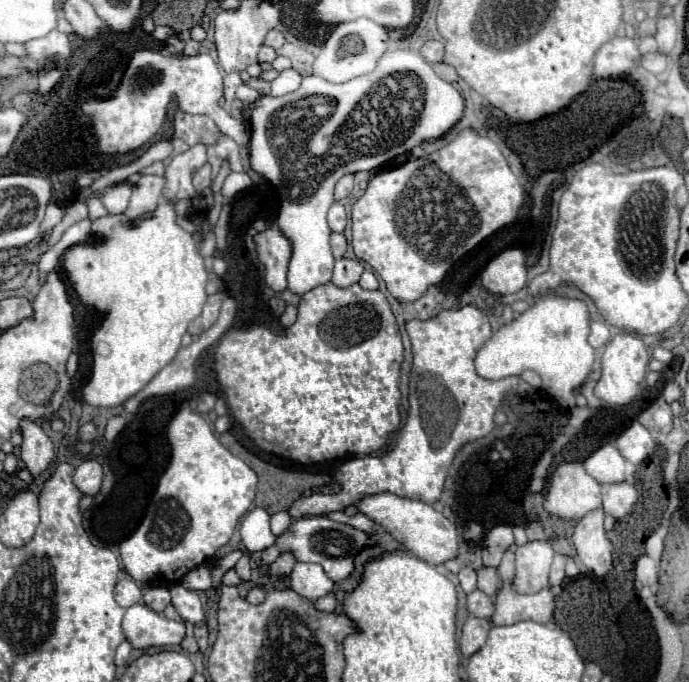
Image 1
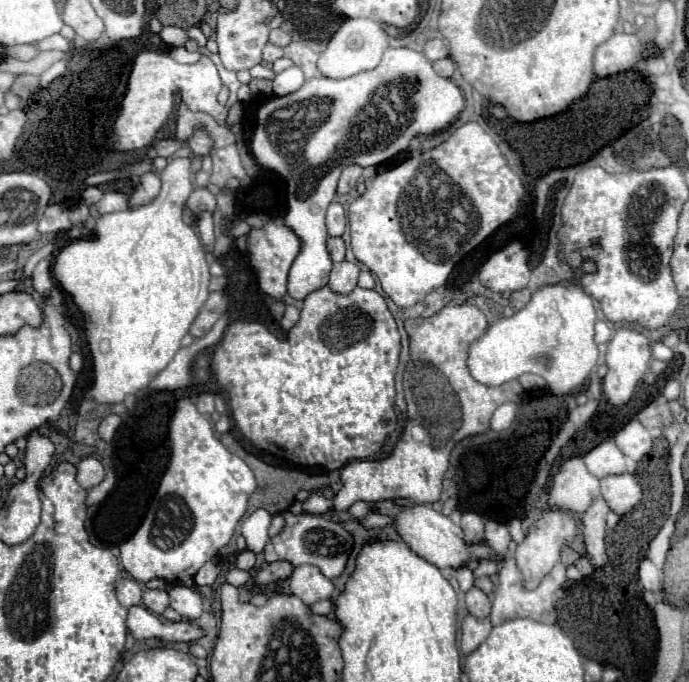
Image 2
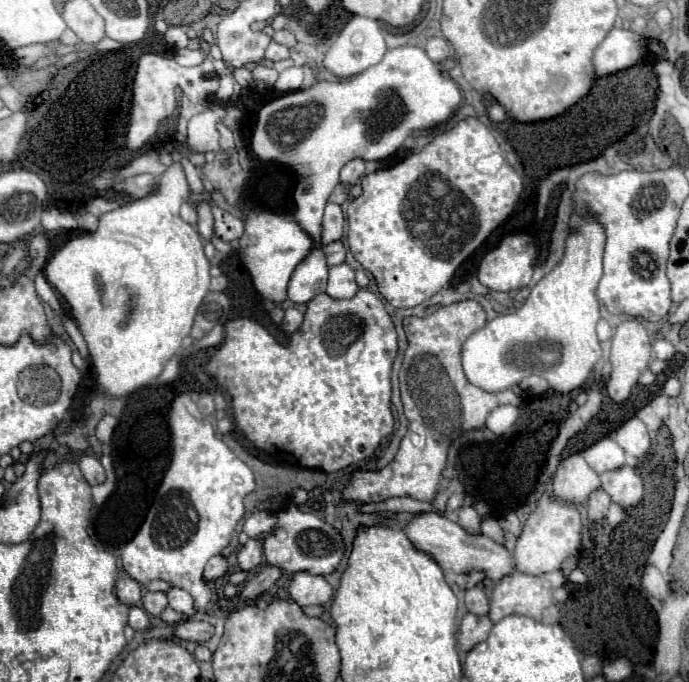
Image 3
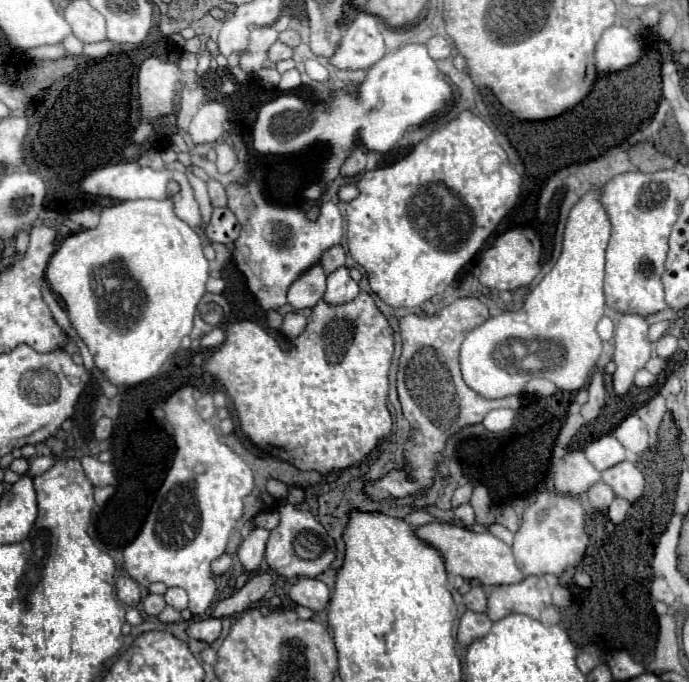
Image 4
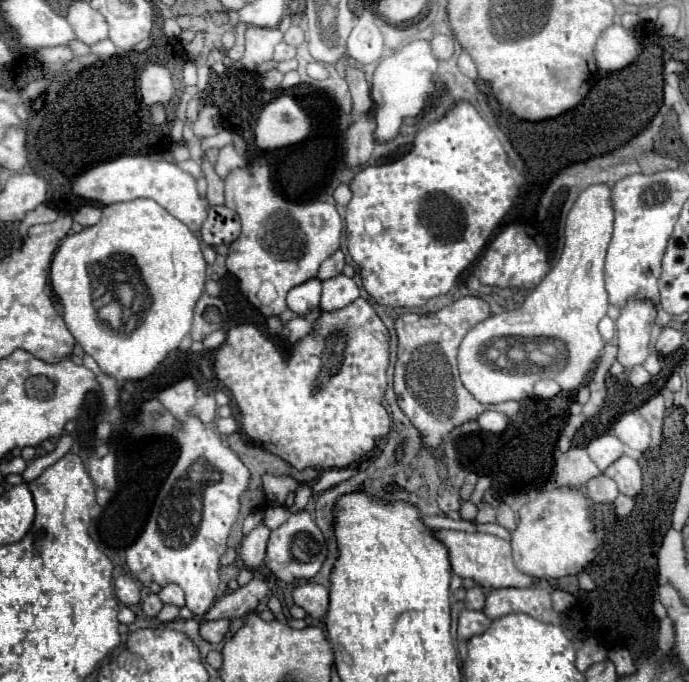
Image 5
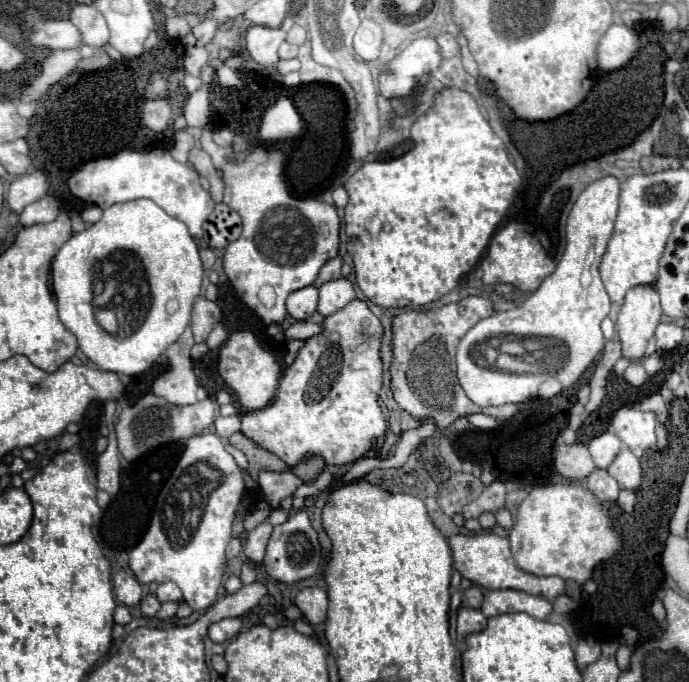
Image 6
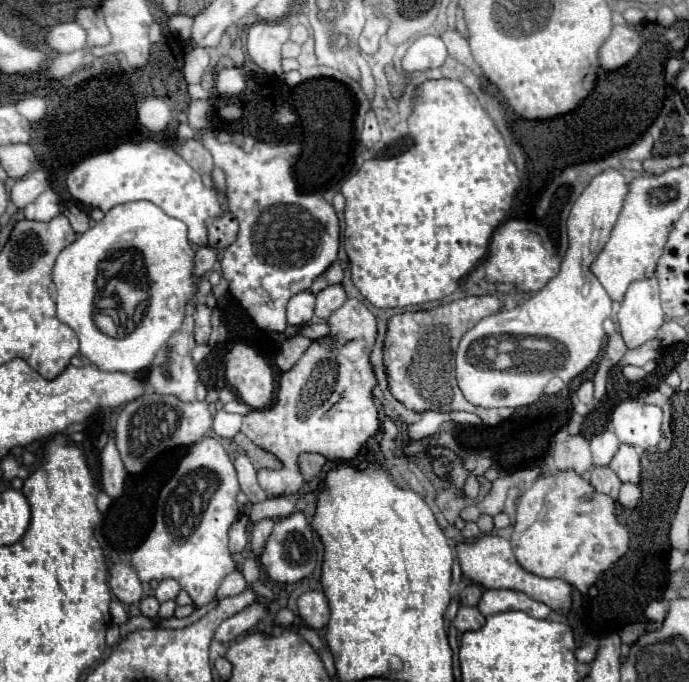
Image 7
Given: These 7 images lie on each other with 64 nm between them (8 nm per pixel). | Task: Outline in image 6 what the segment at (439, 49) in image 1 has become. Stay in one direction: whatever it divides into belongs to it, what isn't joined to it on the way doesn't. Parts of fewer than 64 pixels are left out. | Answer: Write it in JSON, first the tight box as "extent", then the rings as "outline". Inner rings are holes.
{"extent":[436,34,460,58],"outline":[[[440,34],[436,40],[440,44],[440,50],[442,50],[444,58],[452,58],[452,56],[460,54],[460,44],[458,44],[456,36],[452,36],[452,34]]]}

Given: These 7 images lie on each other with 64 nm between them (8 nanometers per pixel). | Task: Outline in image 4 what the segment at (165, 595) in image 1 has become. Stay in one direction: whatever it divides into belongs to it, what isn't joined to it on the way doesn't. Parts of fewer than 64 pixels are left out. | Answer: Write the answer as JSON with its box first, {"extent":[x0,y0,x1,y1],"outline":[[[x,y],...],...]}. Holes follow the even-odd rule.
{"extent":[144,594,166,616],"outline":[[[148,594],[146,600],[144,600],[144,612],[146,612],[148,616],[158,616],[158,614],[164,610],[164,606],[166,606],[166,602],[164,602],[164,598],[158,596],[158,594]]]}

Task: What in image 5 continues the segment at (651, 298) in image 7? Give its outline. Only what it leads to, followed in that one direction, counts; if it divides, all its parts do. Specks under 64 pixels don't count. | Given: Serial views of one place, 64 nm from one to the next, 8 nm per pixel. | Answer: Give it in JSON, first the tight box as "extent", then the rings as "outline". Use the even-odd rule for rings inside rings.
{"extent":[618,298,658,368],"outline":[[[630,298],[618,316],[618,362],[624,368],[644,364],[648,358],[650,332],[656,320],[658,304],[654,300]]]}

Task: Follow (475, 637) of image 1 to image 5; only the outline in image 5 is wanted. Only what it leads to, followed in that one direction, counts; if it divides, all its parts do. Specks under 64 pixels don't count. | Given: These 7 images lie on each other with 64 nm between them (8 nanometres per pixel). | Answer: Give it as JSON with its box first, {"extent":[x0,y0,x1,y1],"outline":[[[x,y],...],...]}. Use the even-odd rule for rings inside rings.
{"extent":[458,610,490,640],"outline":[[[462,610],[458,618],[458,640],[468,640],[476,634],[482,634],[490,624],[490,618],[486,618],[482,612],[476,610]]]}

